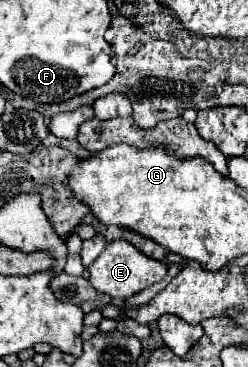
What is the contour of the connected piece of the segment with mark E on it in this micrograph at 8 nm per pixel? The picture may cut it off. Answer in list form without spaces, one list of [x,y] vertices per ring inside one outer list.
[[[114,240],[88,266],[88,280],[92,282],[92,286],[98,292],[104,292],[104,294],[112,296],[114,300],[126,300],[126,298],[142,292],[144,288],[150,288],[152,284],[160,282],[166,276],[166,272],[168,272],[168,264],[166,262],[148,258],[146,254],[140,254],[140,250],[136,250],[126,240]]]

